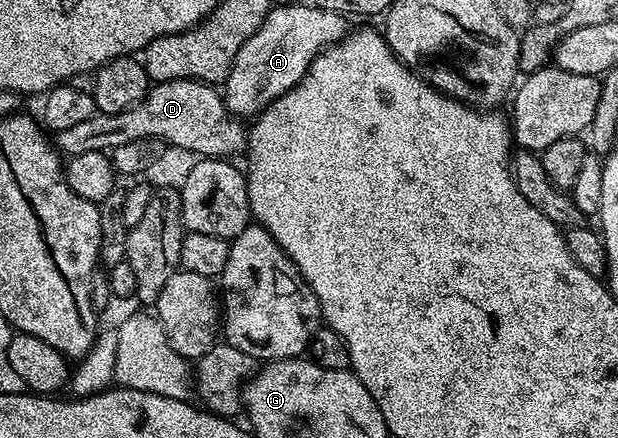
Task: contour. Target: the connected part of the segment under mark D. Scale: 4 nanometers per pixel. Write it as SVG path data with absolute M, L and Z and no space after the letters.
M174 79L164 83L155 83L148 86L147 95L137 105L125 109L121 113L97 113L88 117L78 125L69 129L61 129L54 136L53 142L64 156L70 157L77 153L90 151L107 151L117 145L125 145L125 141L134 139L161 139L164 144L180 147L183 151L192 151L195 157L235 157L247 145L247 131L242 127L240 120L232 116L223 104L223 96L212 84L203 83L199 79Z

